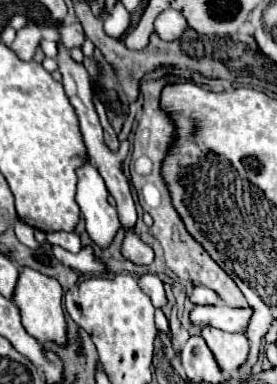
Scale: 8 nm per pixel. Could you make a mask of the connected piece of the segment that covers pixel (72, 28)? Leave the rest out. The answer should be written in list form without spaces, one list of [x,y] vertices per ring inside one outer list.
[[[69,23],[69,25],[61,25],[59,29],[59,41],[67,47],[67,49],[73,49],[73,47],[81,47],[83,41],[85,41],[85,33],[83,33],[83,27],[81,23]]]

